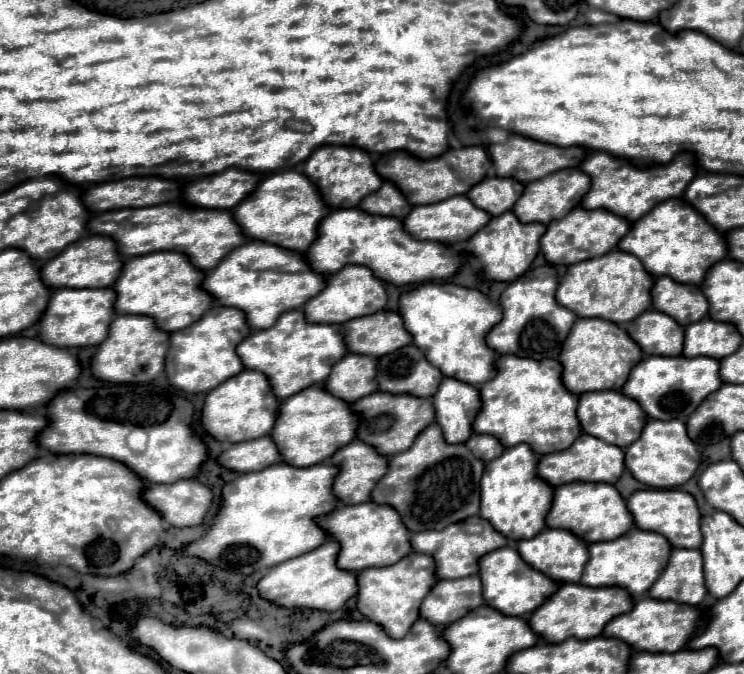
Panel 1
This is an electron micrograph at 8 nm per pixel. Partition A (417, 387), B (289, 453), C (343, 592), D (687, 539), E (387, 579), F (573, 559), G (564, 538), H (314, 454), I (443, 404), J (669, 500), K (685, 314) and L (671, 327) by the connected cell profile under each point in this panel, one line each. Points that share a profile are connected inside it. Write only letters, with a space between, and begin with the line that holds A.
A
B H
C
D J
E
F G
I
K
L

